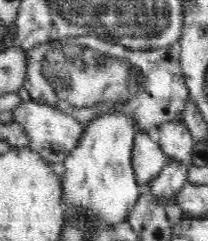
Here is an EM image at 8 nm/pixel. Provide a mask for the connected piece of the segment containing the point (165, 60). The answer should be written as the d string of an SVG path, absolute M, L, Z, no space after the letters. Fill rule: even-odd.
M69 36L38 45L26 54L29 66L23 88L28 90L32 100L58 108L82 125L86 126L93 117L111 109L133 116L137 126L135 135L140 132L150 136L152 130L151 140L157 142L154 136L160 138L159 132L154 131L159 126L183 118L189 91L180 70L178 47L131 51L93 36Z

